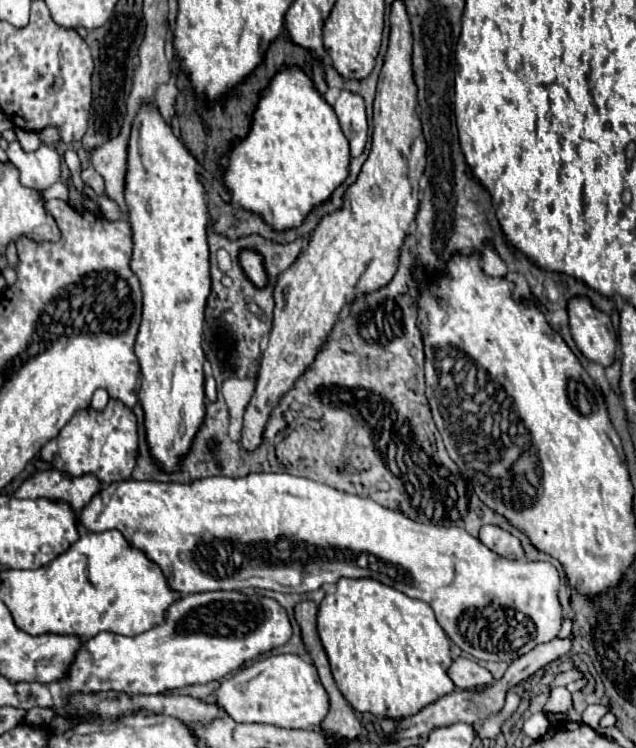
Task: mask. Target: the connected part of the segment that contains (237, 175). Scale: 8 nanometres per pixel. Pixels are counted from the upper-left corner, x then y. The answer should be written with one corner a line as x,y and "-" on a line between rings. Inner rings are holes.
289,67
273,77
255,109
251,133
231,149
225,185
233,203
249,213
257,213
275,231
287,231
301,227
315,207
331,199
333,191
349,177
349,161
349,141
339,127
335,111
325,103
303,71

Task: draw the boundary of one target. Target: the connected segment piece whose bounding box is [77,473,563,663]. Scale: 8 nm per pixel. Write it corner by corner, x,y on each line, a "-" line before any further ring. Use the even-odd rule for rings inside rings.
251,473
241,479
207,477
191,485
119,481
103,487
77,519
91,533
119,529
131,547
141,549
147,559
159,565
169,589
179,595
245,587
305,593
323,585
335,585
341,577
377,579
413,599
427,601
447,637
477,661
511,663
533,647
555,639
563,621
557,599
559,575
551,563
503,559
465,529
419,525
371,499
361,499
289,473
-
519,637
527,639
525,647
513,649
513,641

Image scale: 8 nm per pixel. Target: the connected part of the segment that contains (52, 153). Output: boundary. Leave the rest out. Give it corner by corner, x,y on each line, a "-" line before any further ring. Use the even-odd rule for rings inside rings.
13,141
7,157
17,167
23,187
45,191
61,177
61,155
49,145
41,145
35,153
23,153
19,143

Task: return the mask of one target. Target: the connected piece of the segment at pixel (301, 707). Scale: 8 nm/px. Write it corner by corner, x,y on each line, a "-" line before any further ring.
271,655
225,679
215,691
215,705
237,723
267,723
285,729
311,729
323,721
329,709
327,693
311,661
299,655

